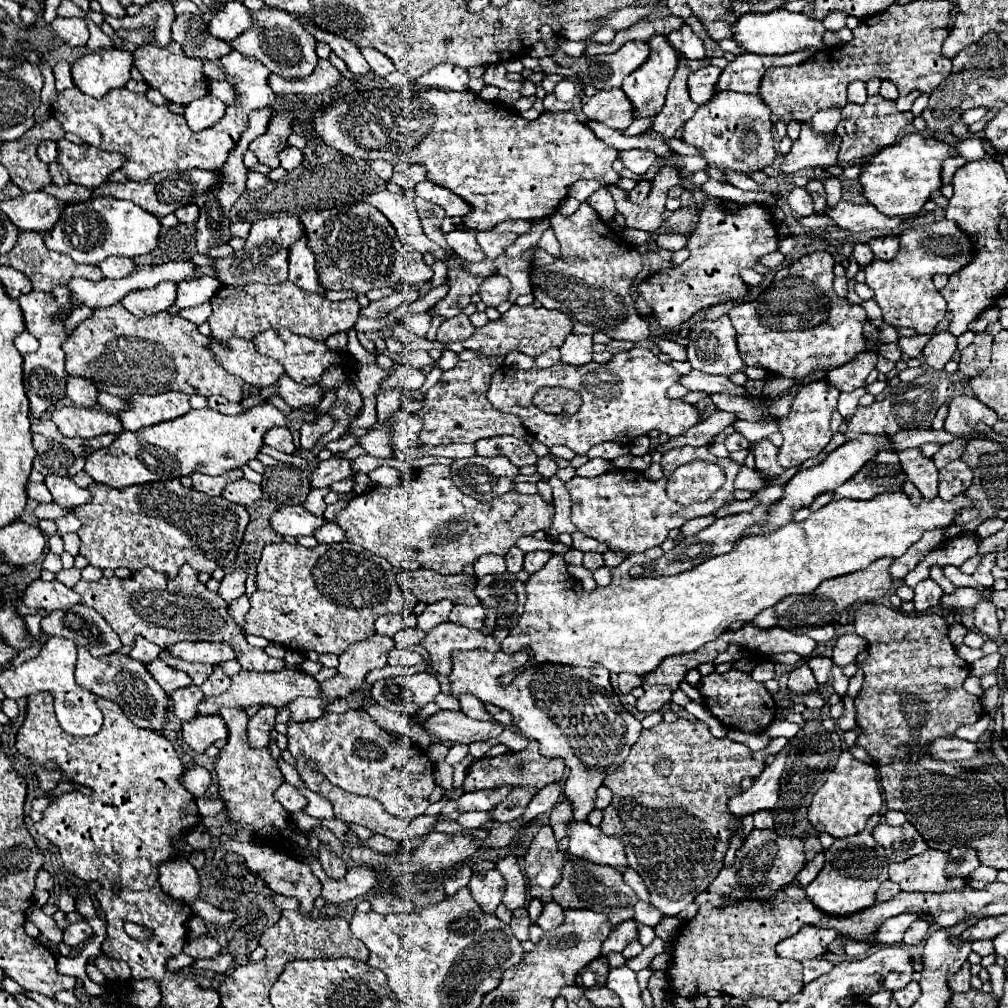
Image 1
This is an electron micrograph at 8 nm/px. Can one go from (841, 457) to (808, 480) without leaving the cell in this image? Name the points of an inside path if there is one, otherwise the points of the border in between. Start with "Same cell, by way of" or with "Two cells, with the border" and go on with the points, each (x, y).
Same cell, by way of (826, 472)

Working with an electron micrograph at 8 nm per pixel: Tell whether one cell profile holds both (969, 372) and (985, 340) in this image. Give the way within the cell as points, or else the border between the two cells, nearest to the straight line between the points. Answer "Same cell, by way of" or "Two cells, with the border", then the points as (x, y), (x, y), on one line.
Same cell, by way of (975, 364)

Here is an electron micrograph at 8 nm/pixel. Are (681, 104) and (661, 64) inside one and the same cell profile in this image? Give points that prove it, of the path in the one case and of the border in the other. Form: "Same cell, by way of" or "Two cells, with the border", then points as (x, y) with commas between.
Two cells, with the border (653, 118), (660, 113), (665, 104), (666, 94), (670, 82), (678, 69), (680, 56)

